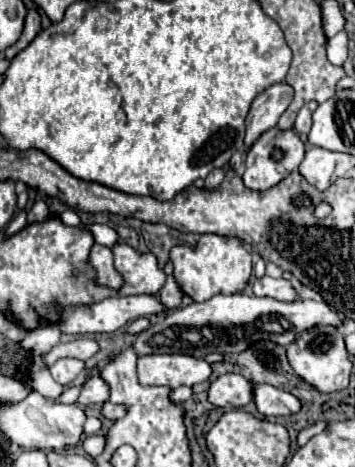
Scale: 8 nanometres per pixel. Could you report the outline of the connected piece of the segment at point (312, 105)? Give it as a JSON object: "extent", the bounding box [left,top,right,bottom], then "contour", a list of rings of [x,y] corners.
{"extent":[295,102,317,134],"contour":[[[307,102],[301,110],[299,110],[299,114],[297,114],[297,120],[295,120],[295,130],[297,130],[297,134],[307,134],[309,130],[311,130],[311,114],[313,114],[313,110],[317,108],[317,102]]]}

